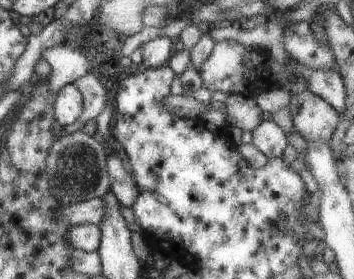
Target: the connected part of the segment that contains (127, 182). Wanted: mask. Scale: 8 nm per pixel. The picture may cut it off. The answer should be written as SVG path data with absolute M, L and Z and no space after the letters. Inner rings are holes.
M109 150L108 152L106 163L110 176L110 189L123 207L132 206L138 195L138 186L134 181L134 176L129 174L125 163L116 153Z

